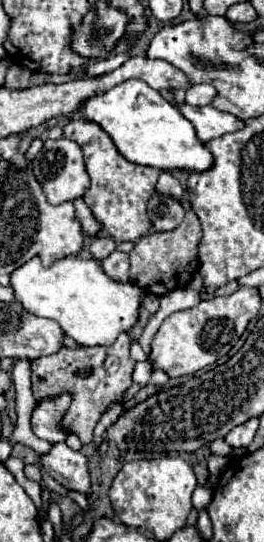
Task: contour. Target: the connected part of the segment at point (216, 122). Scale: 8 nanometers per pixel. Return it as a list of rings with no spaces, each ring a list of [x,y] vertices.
[[[175,90],[173,96],[175,96],[179,112],[193,124],[197,138],[201,142],[207,142],[207,140],[223,136],[225,132],[235,132],[235,130],[243,128],[243,120],[239,120],[237,116],[231,116],[227,112],[221,112],[213,106],[189,106],[185,102],[183,90]]]

